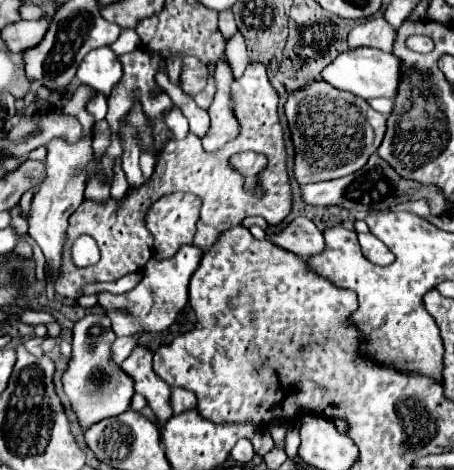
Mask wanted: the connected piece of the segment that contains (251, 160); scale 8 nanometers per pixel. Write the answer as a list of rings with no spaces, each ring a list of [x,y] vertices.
[[[238,153],[230,159],[230,165],[244,175],[244,189],[256,191],[260,173],[266,169],[266,157],[260,153]]]

